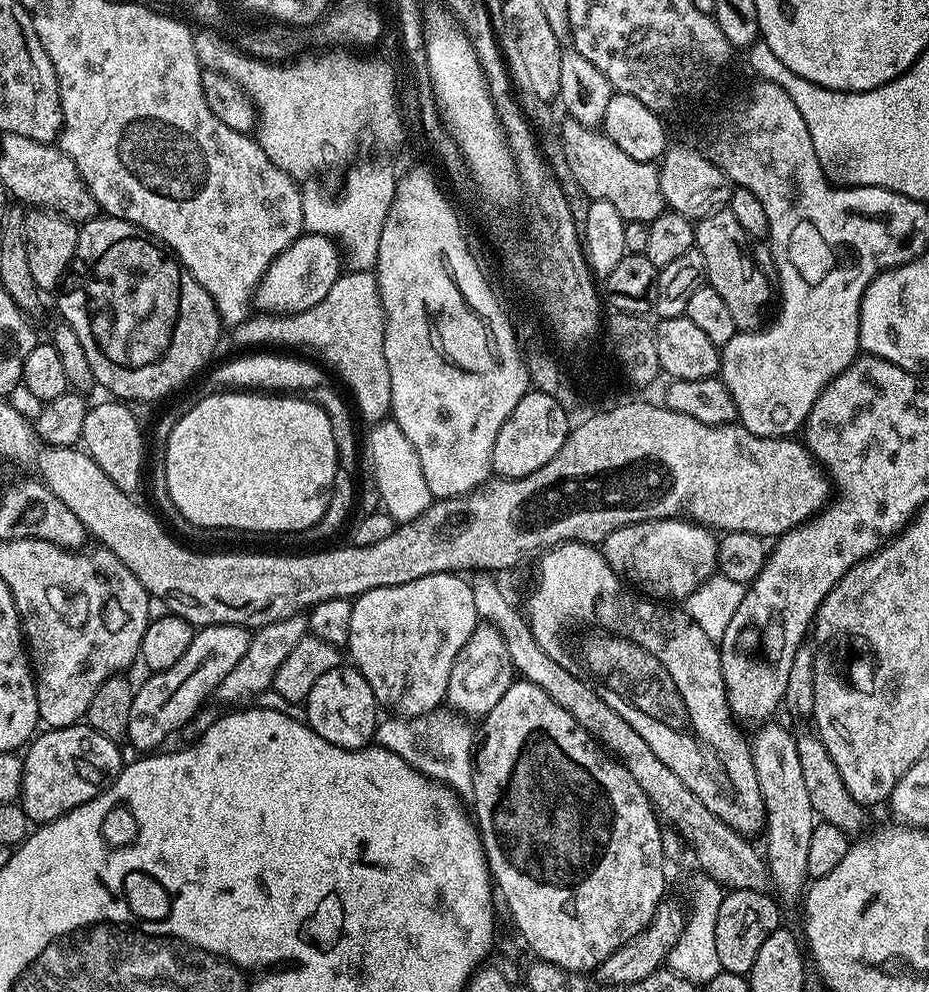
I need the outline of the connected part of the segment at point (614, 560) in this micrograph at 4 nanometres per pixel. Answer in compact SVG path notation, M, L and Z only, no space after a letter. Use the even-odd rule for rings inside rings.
M683 518L647 520L622 526L602 541L602 551L608 565L629 585L635 586L645 597L655 598L660 602L687 601L688 596L694 594L694 590L698 590L698 586L706 583L717 571L719 558L717 533L702 524L693 524L691 520Z

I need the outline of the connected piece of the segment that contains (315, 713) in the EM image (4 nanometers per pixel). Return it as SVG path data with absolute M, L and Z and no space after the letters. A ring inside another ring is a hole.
M344 664L319 676L304 707L308 726L331 745L342 746L343 749L367 747L375 737L380 720L380 710L370 684L354 666Z

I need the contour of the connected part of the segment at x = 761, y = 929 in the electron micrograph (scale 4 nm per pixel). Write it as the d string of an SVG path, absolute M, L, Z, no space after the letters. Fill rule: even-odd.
M734 888L725 895L722 906L718 906L718 926L714 926L714 943L718 946L718 962L723 971L730 974L748 975L754 966L754 958L758 958L758 950L762 942L766 942L766 938L770 938L770 934L774 934L774 930L781 927L779 906L781 907L768 892Z

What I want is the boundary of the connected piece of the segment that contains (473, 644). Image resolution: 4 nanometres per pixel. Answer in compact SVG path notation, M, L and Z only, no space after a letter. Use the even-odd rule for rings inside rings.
M477 623L477 628L467 633L458 658L454 658L454 666L450 670L450 682L444 695L447 707L465 717L482 718L494 706L498 706L498 698L510 690L514 679L514 669L510 662L510 653L506 650L506 642L502 634L493 624Z

